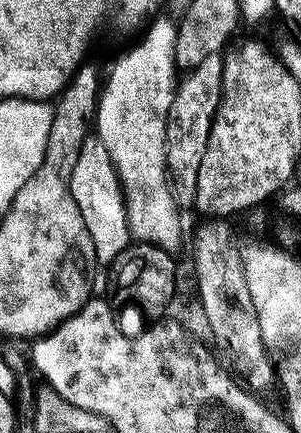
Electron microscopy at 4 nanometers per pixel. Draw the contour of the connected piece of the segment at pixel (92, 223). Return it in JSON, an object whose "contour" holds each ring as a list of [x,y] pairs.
{"contour":[[[89,139],[82,147],[74,174],[74,196],[78,211],[82,213],[82,219],[90,231],[97,262],[115,262],[130,244],[127,207],[116,164],[110,159],[110,151],[106,151],[99,139]]]}

